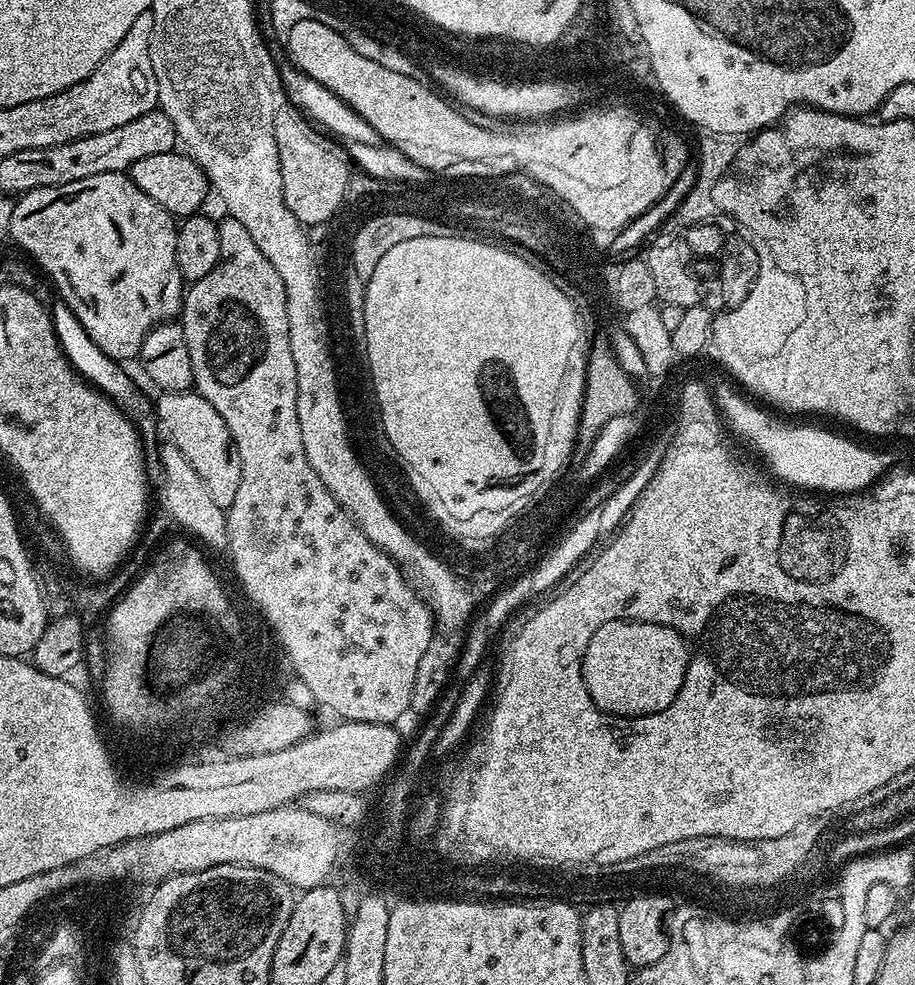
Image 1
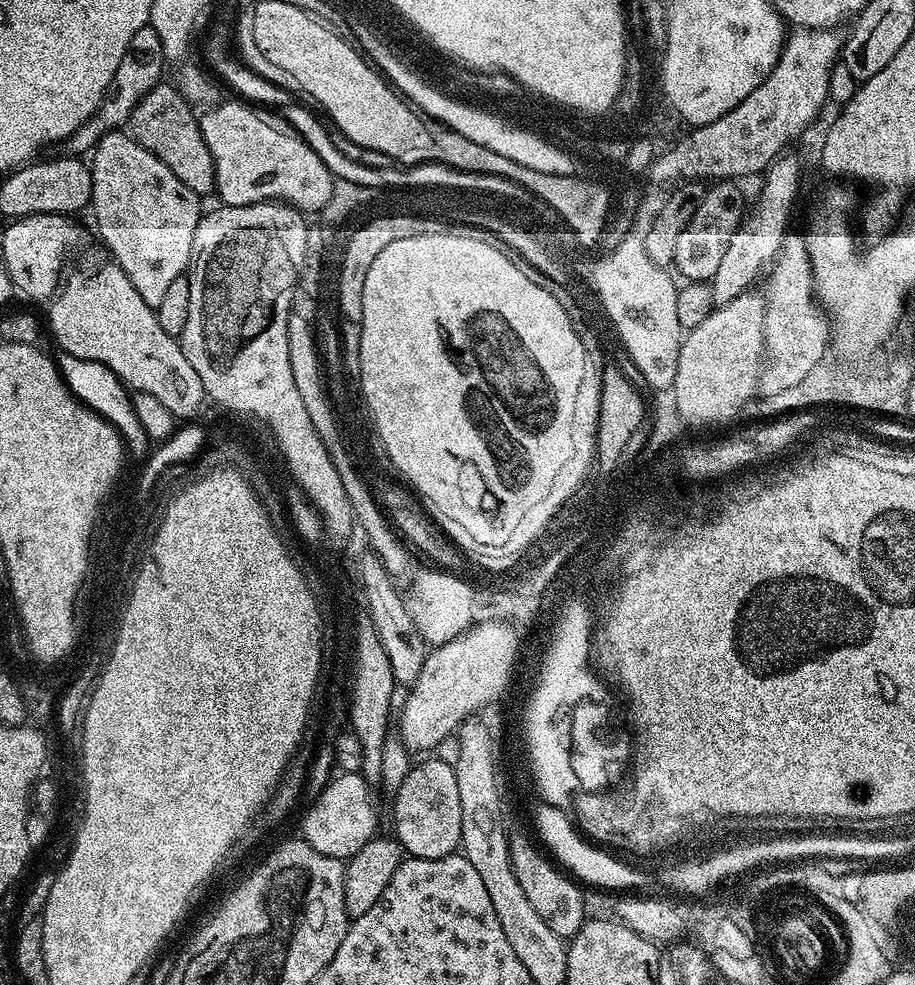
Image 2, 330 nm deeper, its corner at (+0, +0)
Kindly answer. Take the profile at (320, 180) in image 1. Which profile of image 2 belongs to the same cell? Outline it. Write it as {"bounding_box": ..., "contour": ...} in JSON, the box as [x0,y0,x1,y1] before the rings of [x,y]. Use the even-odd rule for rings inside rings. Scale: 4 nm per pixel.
{"bounding_box":[199,102,334,213],"contour":[[[244,102],[236,104],[215,105],[216,112],[208,112],[199,117],[200,130],[210,154],[214,158],[216,171],[215,195],[220,196],[219,203],[224,206],[246,206],[247,204],[267,204],[283,202],[291,204],[293,209],[301,213],[319,213],[331,196],[334,177],[331,170],[324,165],[322,158],[306,146],[301,136],[283,127],[275,128],[268,120],[259,116],[255,107]]]}

